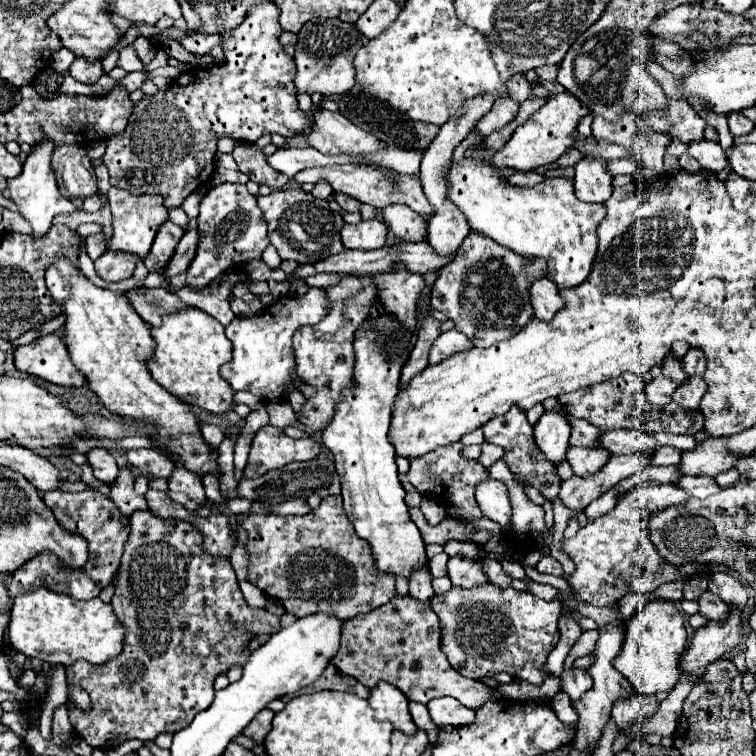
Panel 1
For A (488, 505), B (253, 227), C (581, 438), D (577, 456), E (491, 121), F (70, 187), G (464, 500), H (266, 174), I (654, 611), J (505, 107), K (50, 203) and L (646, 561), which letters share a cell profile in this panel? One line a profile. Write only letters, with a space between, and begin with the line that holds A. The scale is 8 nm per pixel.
A
B
C
D
E J
F
G
H
I
K
L

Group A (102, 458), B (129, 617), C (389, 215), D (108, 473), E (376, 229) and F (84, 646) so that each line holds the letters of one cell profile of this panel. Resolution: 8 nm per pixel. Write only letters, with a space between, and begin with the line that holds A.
A D
B
C
E
F

